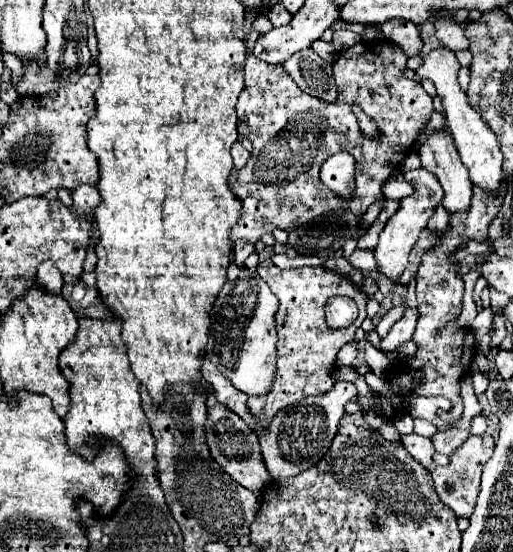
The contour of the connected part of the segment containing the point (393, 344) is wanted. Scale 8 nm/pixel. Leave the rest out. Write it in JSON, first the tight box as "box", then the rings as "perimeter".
{"box":[379,308,419,350],"perimeter":[[[407,308],[405,314],[403,314],[403,318],[391,326],[391,330],[389,330],[389,334],[385,338],[381,338],[379,348],[381,350],[395,350],[397,346],[401,346],[407,340],[411,340],[413,332],[415,332],[417,318],[419,318],[417,308]]]}

